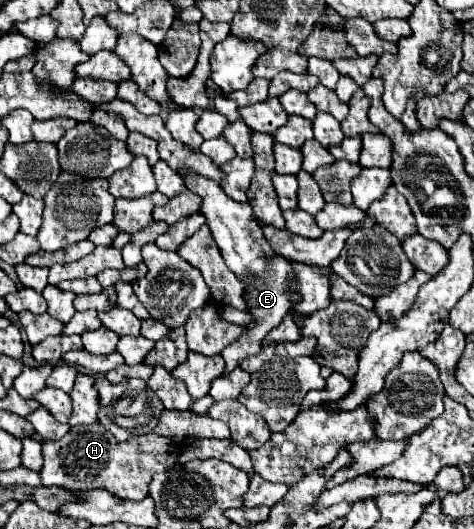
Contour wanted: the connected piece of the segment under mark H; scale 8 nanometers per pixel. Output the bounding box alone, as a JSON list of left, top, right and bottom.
[43,423,177,499]

